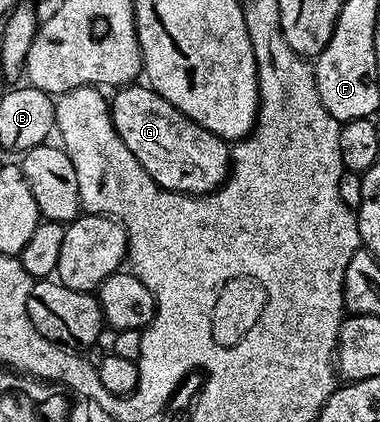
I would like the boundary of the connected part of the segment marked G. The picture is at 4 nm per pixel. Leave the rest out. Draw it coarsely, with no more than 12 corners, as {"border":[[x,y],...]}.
{"border":[[150,86],[110,100],[114,130],[160,188],[206,196],[229,141]]}

